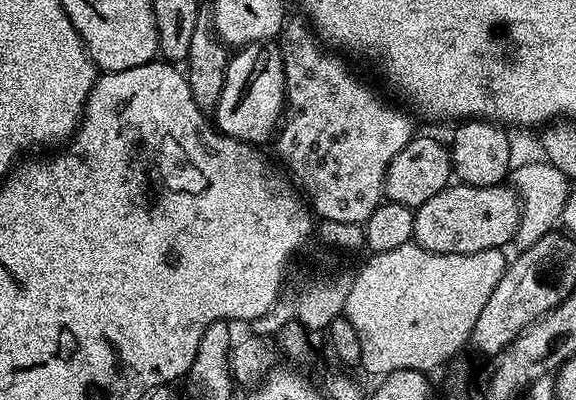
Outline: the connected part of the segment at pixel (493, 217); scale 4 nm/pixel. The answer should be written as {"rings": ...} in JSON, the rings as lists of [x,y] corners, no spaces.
{"rings":[[[512,186],[444,187],[431,201],[413,212],[414,231],[412,242],[431,253],[479,253],[487,249],[501,249],[514,242],[517,226],[521,224],[521,200]]]}

